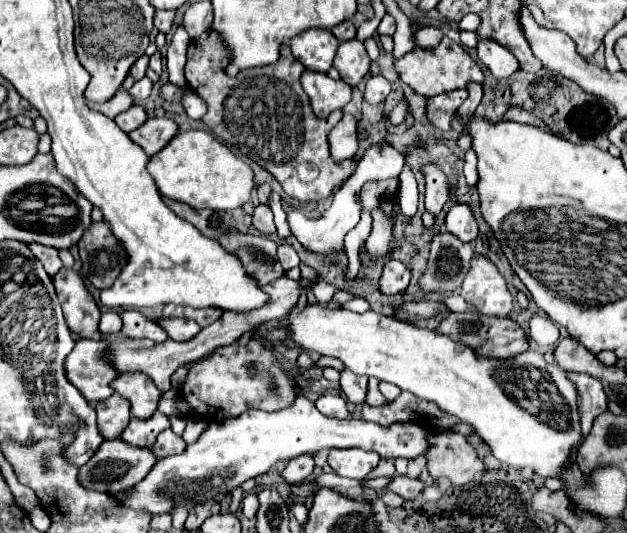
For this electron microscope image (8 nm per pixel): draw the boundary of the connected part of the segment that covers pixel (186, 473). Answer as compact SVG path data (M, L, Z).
M298 396L292 406L280 412L248 410L238 418L212 422L208 430L202 432L200 440L190 444L182 454L158 460L148 476L130 488L128 500L122 504L134 510L148 510L152 514L170 512L170 508L178 504L194 506L268 472L278 460L290 460L306 452L316 454L330 448L356 446L374 450L382 458L416 458L428 450L426 434L428 430L414 422L400 422L390 428L382 428L366 420L334 420L320 414L308 398Z

